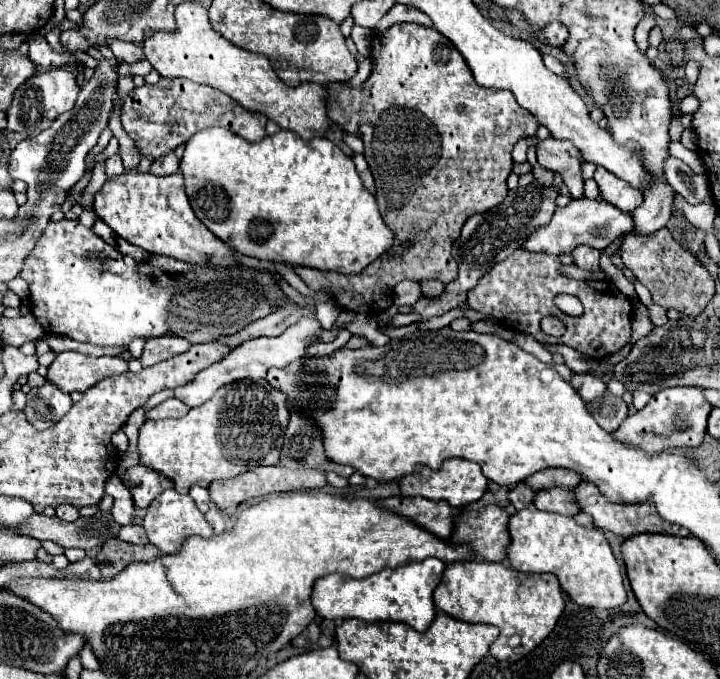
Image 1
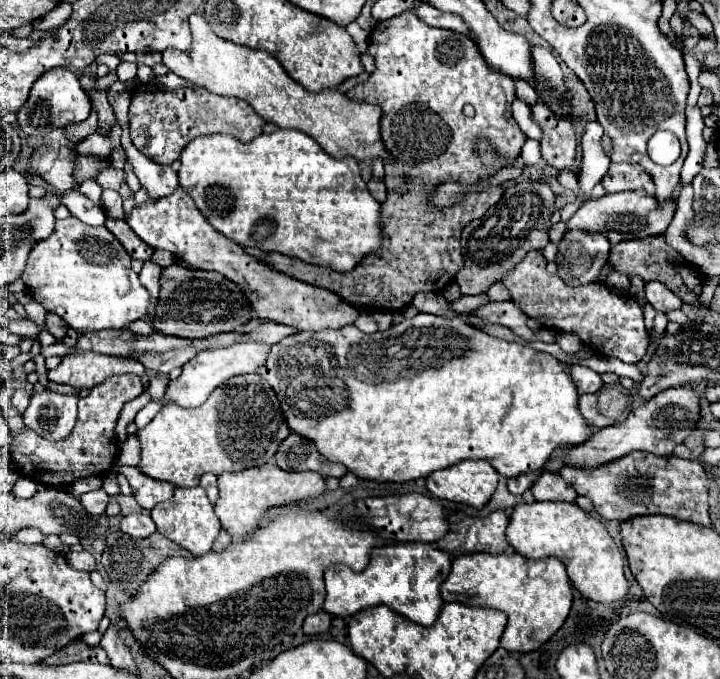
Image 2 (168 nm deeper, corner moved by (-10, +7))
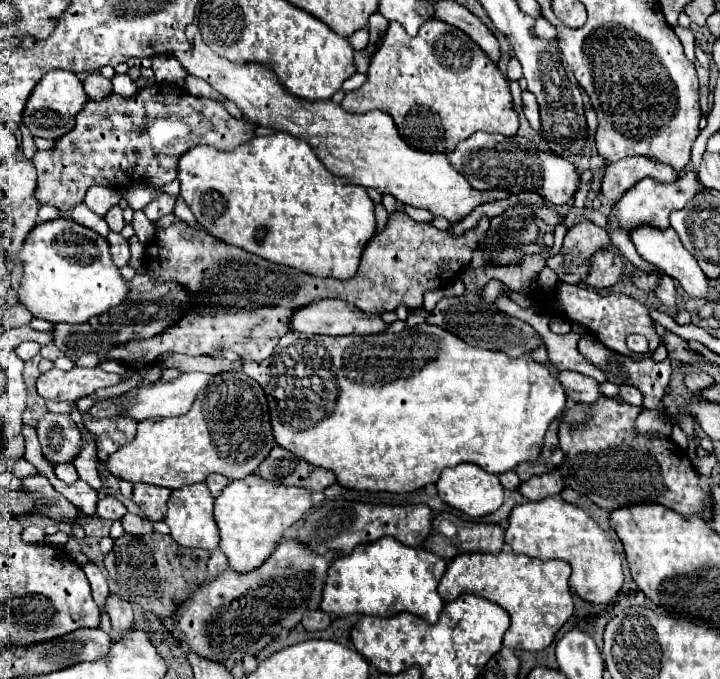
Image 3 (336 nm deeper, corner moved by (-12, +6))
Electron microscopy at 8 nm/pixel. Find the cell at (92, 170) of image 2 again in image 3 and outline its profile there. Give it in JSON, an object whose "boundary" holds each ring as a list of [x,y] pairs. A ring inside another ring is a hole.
{"boundary":[[[156,82],[152,86],[140,88],[134,96],[122,98],[110,94],[104,100],[88,100],[76,116],[76,126],[64,134],[50,150],[38,150],[32,162],[38,170],[38,186],[35,197],[40,204],[50,204],[60,208],[62,216],[70,216],[70,210],[84,202],[84,194],[90,186],[108,186],[114,190],[128,188],[132,182],[146,182],[154,188],[162,188],[172,182],[178,174],[178,158],[198,144],[208,144],[218,150],[230,152],[240,144],[254,138],[254,126],[246,120],[232,118],[222,102],[210,98],[196,98],[180,86]]]}

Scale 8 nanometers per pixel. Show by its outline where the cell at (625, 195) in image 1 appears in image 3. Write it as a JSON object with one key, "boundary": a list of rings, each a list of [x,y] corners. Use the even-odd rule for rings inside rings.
{"boundary":[[[632,156],[632,158],[612,162],[601,184],[602,209],[610,208],[618,202],[620,196],[628,192],[642,178],[654,178],[658,182],[674,182],[678,174],[670,164],[658,162],[646,156]]]}

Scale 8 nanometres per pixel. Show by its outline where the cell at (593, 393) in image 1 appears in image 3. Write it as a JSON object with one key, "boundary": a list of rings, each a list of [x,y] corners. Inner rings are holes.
{"boundary":[[[560,370],[556,372],[558,382],[564,386],[564,392],[568,398],[572,398],[574,402],[582,402],[582,404],[590,404],[596,398],[600,398],[600,390],[598,390],[598,382],[580,374],[580,372],[570,372],[570,370]]]}

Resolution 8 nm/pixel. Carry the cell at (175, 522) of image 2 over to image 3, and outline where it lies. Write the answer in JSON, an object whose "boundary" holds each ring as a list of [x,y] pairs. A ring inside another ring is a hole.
{"boundary":[[[204,482],[172,490],[170,500],[168,500],[168,514],[164,518],[164,522],[170,526],[172,538],[178,544],[184,544],[188,548],[204,548],[204,550],[218,548],[220,536],[218,536],[218,526],[212,516],[212,506],[214,506],[214,498]]]}

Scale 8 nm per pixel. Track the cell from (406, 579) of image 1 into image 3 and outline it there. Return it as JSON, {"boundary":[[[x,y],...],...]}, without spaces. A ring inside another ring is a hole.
{"boundary":[[[392,538],[360,544],[352,550],[352,554],[340,556],[330,564],[324,578],[320,610],[336,616],[368,614],[384,618],[410,612],[428,622],[436,622],[444,608],[436,590],[444,572],[446,560],[440,560],[440,556],[424,548],[410,548]]]}

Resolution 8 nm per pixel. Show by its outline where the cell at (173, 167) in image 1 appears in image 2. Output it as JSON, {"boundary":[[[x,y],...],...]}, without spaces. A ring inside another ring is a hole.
{"boundary":[[[124,131],[124,135],[122,135],[122,147],[126,151],[128,161],[134,167],[134,173],[140,179],[140,185],[148,191],[150,199],[156,199],[156,197],[162,197],[162,195],[170,195],[170,191],[174,191],[178,187],[178,173],[170,165],[152,163],[146,155],[142,155],[130,143],[128,131]]]}

